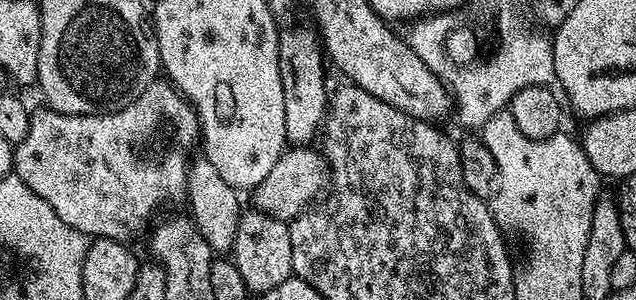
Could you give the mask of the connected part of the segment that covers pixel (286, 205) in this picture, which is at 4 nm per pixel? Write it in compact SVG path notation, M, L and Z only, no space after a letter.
M295 147L283 150L272 172L268 172L268 176L264 176L264 180L260 180L260 184L254 187L253 209L289 224L299 218L311 203L323 197L332 178L330 166L326 162L325 153L310 149L314 148Z

